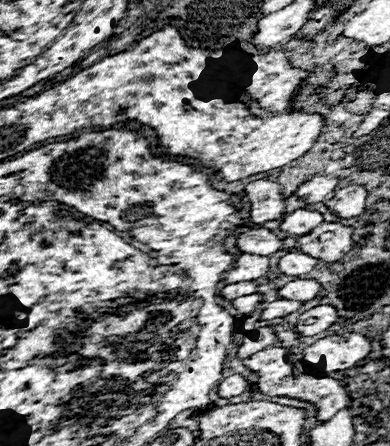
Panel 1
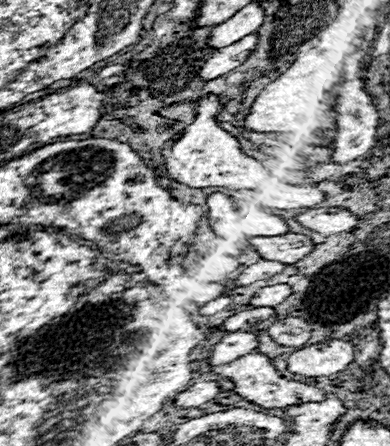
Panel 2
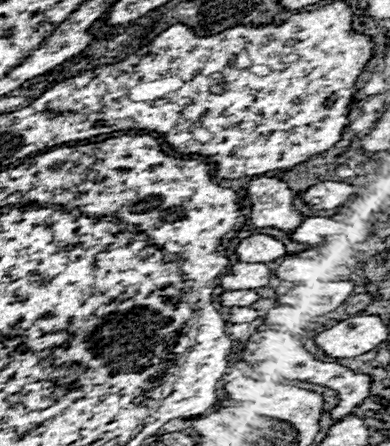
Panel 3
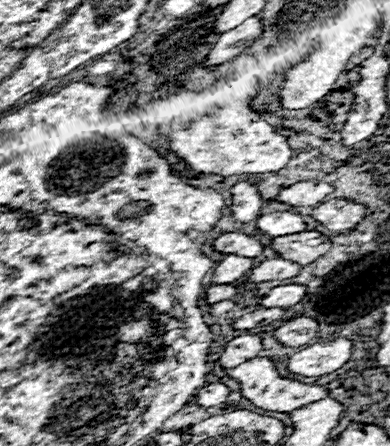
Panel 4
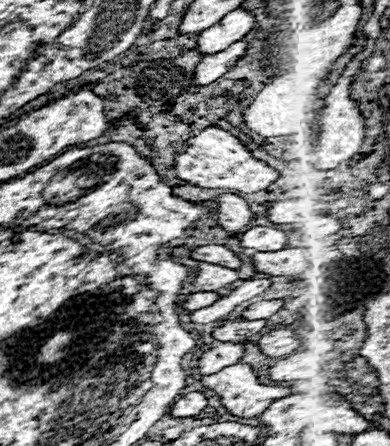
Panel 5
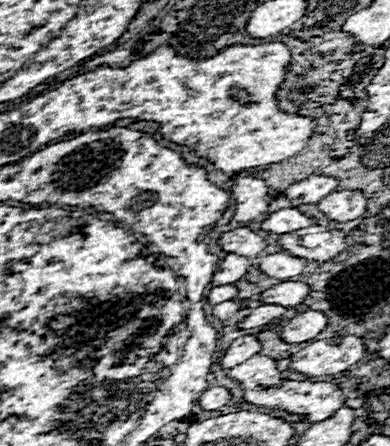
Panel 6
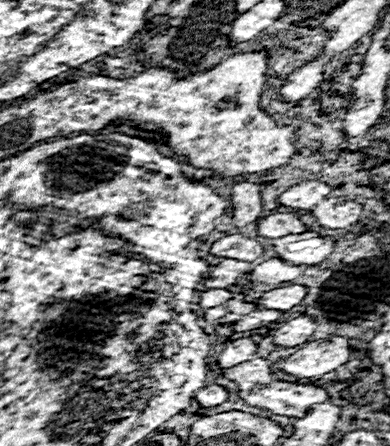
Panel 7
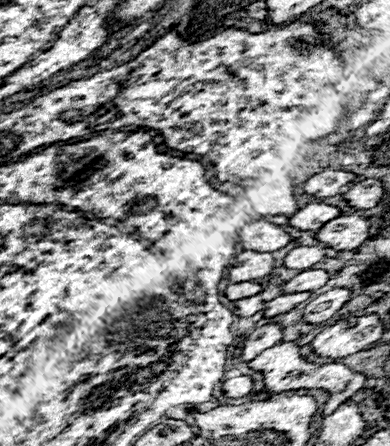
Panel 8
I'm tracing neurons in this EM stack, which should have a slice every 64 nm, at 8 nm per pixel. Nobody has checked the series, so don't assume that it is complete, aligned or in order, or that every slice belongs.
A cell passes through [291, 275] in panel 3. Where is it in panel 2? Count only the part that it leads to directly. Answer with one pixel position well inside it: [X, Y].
[267, 270]

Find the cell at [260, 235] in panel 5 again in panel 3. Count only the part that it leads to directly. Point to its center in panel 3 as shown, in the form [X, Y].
[313, 229]

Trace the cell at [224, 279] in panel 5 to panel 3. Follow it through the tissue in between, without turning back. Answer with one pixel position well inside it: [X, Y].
[244, 276]

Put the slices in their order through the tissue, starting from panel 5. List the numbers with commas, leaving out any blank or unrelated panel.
5, 2, 4, 7, 6, 1, 8, 3

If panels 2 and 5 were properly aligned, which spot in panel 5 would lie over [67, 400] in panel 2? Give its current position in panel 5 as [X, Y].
[75, 403]

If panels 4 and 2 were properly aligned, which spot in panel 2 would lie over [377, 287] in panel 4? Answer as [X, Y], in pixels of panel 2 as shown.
[371, 283]

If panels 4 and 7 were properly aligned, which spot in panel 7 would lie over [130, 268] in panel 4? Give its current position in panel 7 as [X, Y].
[121, 274]

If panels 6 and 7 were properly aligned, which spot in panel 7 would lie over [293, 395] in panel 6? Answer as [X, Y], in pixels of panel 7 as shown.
[289, 392]

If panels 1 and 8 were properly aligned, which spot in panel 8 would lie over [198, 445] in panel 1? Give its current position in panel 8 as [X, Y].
[193, 442]

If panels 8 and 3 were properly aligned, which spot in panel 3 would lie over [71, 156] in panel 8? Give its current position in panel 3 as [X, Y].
[72, 160]

